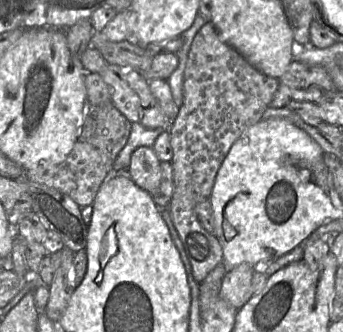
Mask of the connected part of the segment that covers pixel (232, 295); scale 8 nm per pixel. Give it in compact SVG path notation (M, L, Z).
M247 263L227 271L222 280L219 297L237 311L241 309L253 296L251 286L255 272L255 267Z

